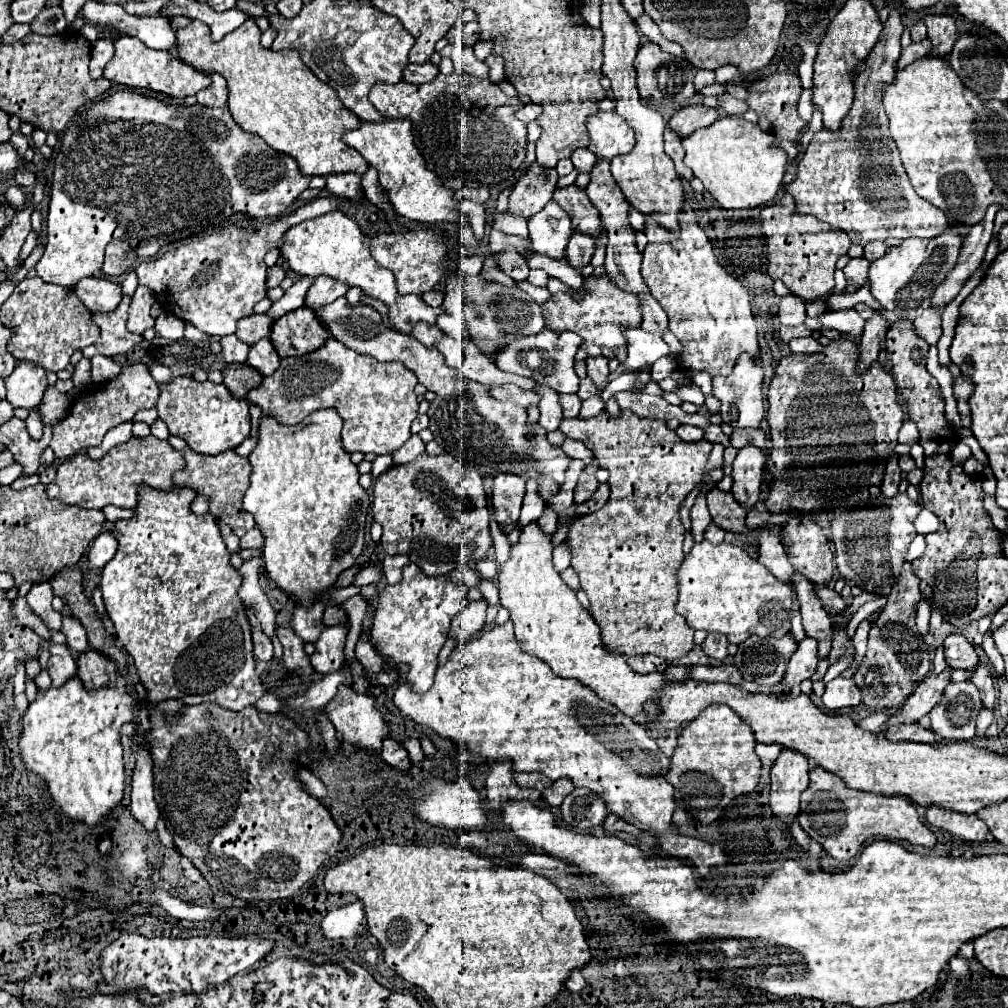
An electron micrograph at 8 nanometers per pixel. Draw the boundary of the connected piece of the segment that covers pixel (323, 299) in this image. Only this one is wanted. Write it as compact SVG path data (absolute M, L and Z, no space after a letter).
M318 276L318 278L314 278L312 286L306 292L304 306L316 310L316 308L328 306L330 302L334 302L340 296L344 296L346 292L348 292L348 286L346 284L330 278L330 276Z

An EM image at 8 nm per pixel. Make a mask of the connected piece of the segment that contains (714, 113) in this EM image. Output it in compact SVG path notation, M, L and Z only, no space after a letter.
M686 106L678 110L670 122L668 128L678 134L678 138L686 138L698 128L706 128L712 122L718 120L718 110L716 108L706 108L706 106Z

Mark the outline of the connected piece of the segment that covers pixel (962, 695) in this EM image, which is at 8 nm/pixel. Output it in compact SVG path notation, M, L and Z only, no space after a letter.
M970 680L960 684L950 682L942 694L942 700L930 710L930 730L944 740L972 740L976 736L976 716L982 708L976 686Z

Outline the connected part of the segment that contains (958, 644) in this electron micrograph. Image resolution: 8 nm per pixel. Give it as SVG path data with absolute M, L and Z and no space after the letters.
M952 634L952 636L946 638L944 652L946 652L946 662L948 662L950 668L960 668L960 670L974 672L976 666L978 666L978 654L976 654L976 650L960 634Z

